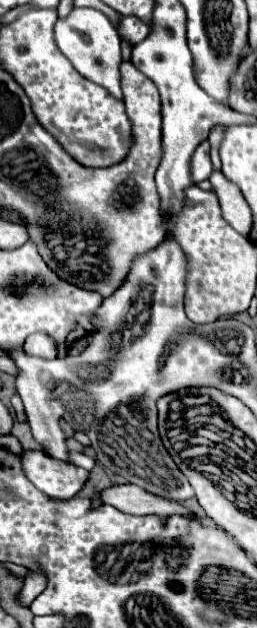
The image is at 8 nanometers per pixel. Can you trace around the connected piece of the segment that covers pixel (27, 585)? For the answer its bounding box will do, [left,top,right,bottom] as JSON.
[16,572,46,608]

